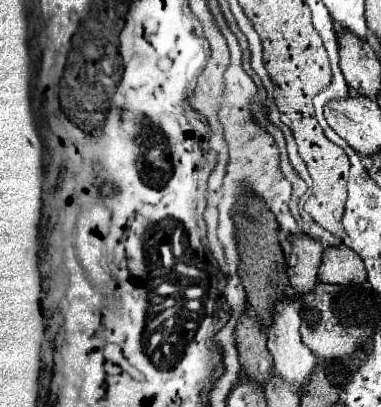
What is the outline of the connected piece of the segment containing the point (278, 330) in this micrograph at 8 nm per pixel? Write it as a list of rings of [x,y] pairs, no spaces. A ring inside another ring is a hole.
[[[292,299],[278,303],[274,309],[274,323],[272,323],[272,327],[268,327],[268,349],[274,357],[274,371],[286,383],[290,383],[294,389],[300,389],[302,385],[306,385],[318,365],[318,359],[314,357],[314,353],[302,343],[298,329],[300,329],[300,315],[298,315]]]

